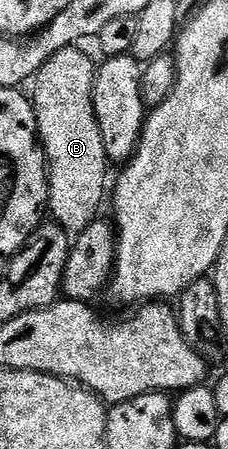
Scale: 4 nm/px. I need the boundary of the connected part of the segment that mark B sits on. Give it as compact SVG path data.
M80 46L68 47L55 57L48 59L43 69L37 72L35 82L32 84L31 102L33 112L37 118L37 134L41 140L41 146L47 160L47 174L49 176L49 201L48 214L56 224L64 227L69 233L76 233L87 229L102 214L101 202L106 202L105 186L110 186L109 170L111 164L107 157L107 149L103 145L103 133L99 129L99 121L95 117L95 105L93 104L93 82L97 76L97 67L89 55L81 52Z

